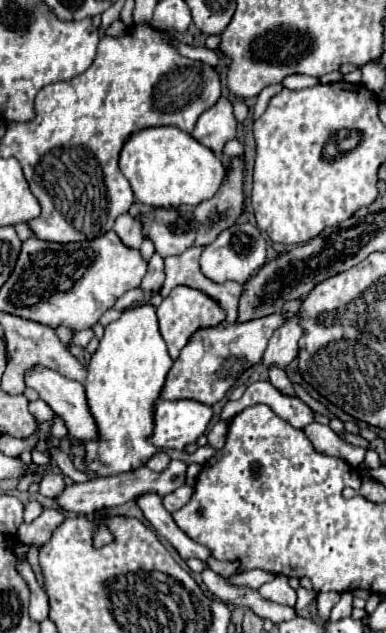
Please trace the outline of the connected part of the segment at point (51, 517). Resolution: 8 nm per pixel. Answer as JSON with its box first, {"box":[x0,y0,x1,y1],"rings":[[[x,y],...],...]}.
{"box":[18,509,64,545],"rings":[[[46,509],[38,519],[34,519],[30,525],[22,525],[18,535],[20,535],[20,541],[26,543],[26,545],[44,545],[52,531],[64,521],[64,515],[56,509]]]}

